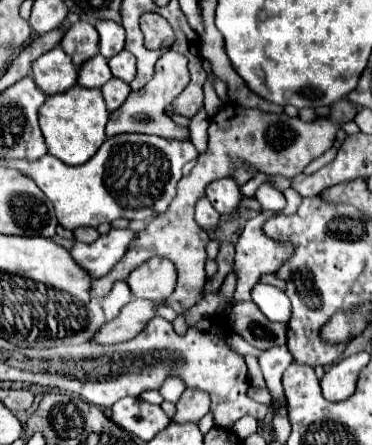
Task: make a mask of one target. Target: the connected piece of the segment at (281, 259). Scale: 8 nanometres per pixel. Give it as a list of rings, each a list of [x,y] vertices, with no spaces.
[[[256,217],[250,219],[236,243],[236,259],[234,259],[234,273],[240,279],[240,285],[234,291],[234,301],[252,301],[252,289],[260,283],[260,277],[266,273],[276,273],[286,261],[288,257],[292,257],[294,247],[292,243],[284,243],[284,241],[274,241],[270,239],[262,227],[256,227]]]

